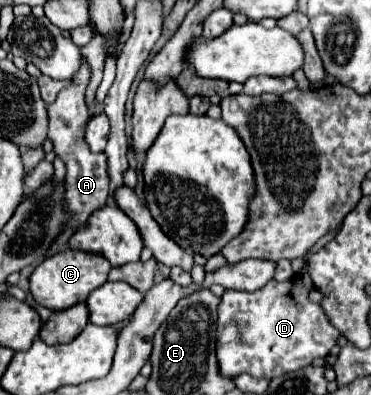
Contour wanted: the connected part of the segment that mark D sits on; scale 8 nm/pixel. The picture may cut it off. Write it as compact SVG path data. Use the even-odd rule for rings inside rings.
M293 275L289 281L273 279L253 293L225 291L219 303L217 325L217 359L221 373L225 377L249 373L253 377L273 379L297 371L313 363L313 359L327 357L341 333L331 325L321 305L309 301L309 291L299 275Z

